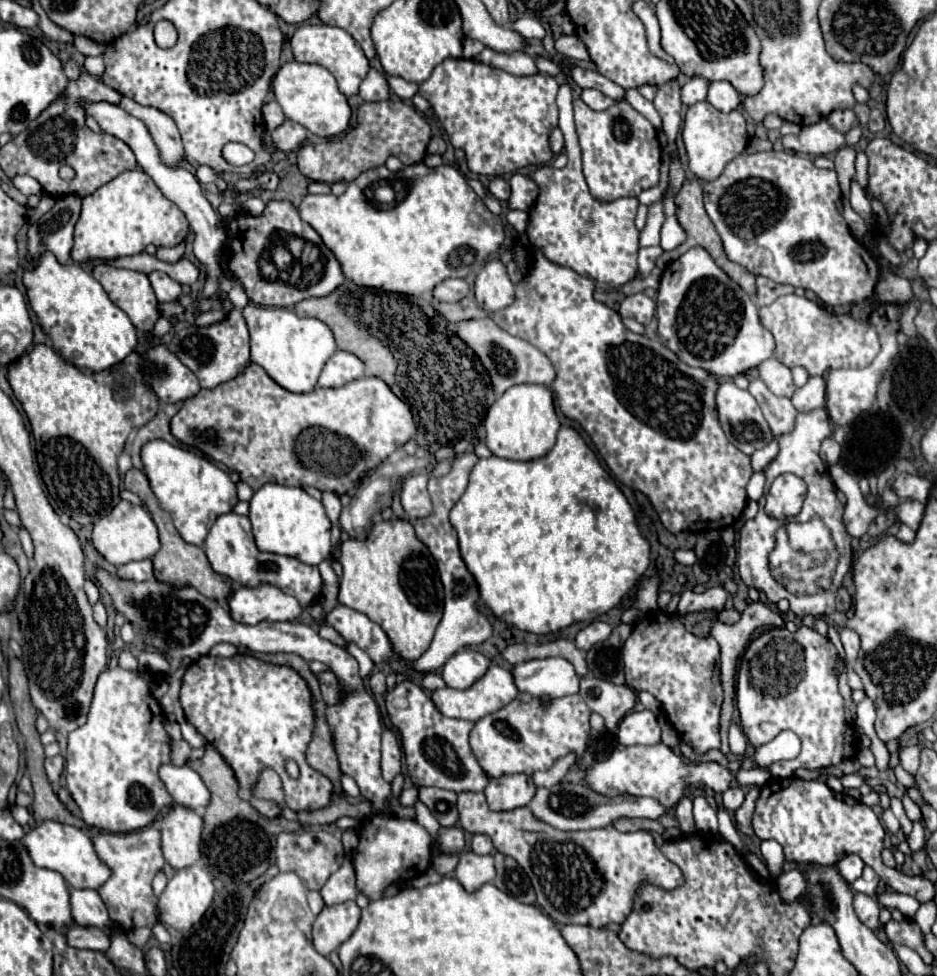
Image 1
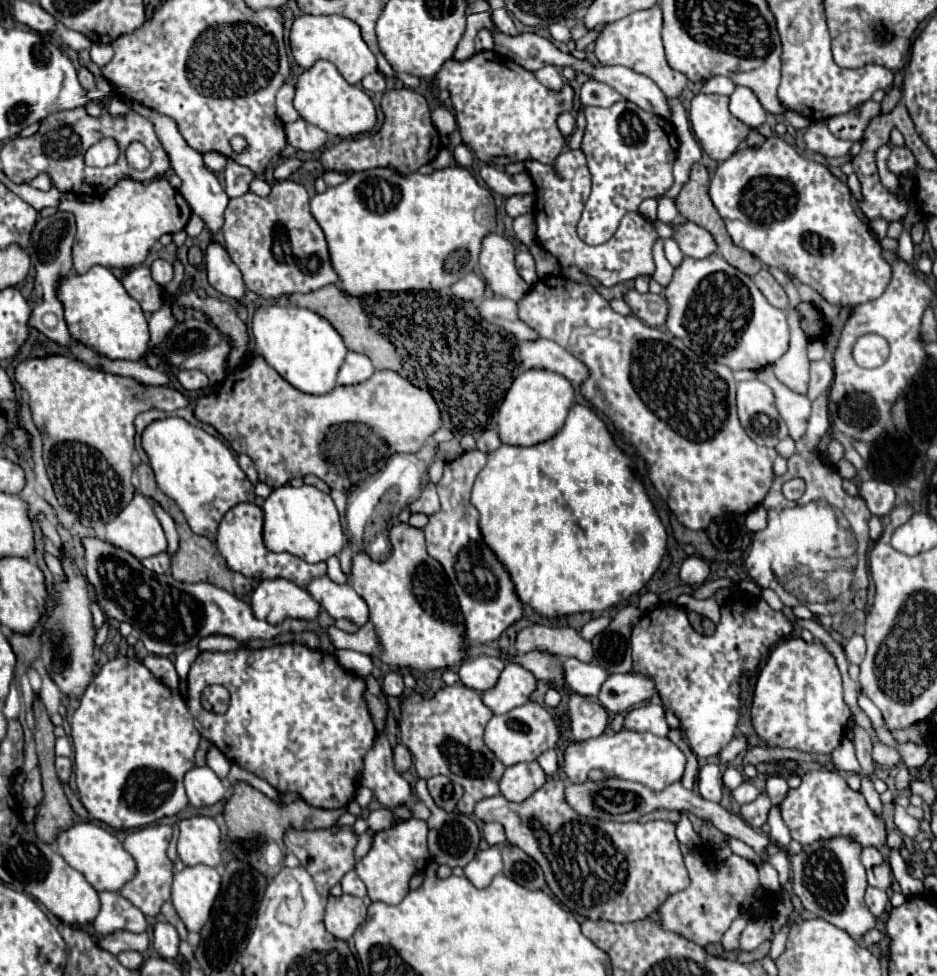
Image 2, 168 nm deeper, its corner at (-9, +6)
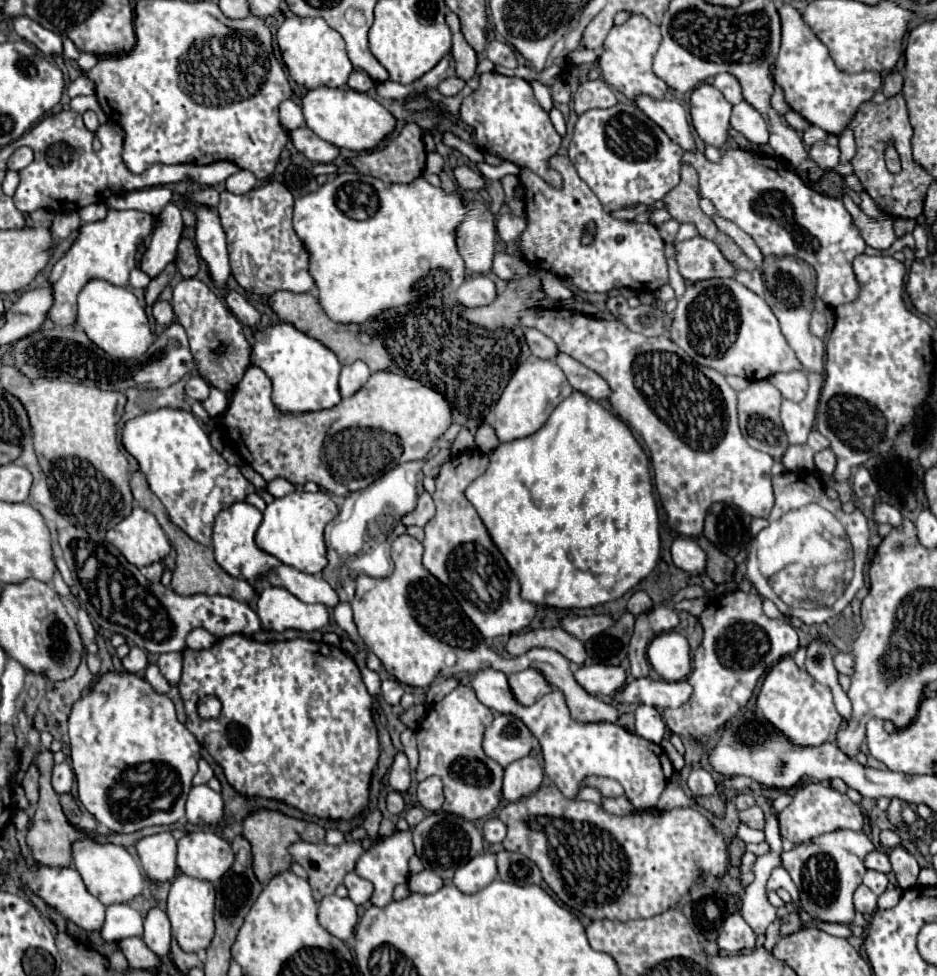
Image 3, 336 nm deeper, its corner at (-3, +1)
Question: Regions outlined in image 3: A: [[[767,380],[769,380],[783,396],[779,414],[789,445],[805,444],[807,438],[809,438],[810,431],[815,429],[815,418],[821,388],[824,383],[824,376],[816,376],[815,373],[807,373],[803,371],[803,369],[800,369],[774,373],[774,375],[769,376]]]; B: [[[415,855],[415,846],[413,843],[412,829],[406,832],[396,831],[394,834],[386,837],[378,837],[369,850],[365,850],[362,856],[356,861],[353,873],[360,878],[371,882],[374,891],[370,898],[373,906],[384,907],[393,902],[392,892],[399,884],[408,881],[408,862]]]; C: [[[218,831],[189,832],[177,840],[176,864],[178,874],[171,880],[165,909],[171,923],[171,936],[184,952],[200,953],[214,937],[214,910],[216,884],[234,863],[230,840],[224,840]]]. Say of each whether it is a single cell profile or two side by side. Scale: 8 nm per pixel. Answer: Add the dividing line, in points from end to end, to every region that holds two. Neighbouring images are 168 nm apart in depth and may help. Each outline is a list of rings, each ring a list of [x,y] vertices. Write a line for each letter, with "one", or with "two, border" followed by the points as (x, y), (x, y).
A: two, border (807, 373), (808, 384), (804, 397), (799, 401), (783, 399)
B: one
C: two, border (178, 873), (186, 873), (215, 884)

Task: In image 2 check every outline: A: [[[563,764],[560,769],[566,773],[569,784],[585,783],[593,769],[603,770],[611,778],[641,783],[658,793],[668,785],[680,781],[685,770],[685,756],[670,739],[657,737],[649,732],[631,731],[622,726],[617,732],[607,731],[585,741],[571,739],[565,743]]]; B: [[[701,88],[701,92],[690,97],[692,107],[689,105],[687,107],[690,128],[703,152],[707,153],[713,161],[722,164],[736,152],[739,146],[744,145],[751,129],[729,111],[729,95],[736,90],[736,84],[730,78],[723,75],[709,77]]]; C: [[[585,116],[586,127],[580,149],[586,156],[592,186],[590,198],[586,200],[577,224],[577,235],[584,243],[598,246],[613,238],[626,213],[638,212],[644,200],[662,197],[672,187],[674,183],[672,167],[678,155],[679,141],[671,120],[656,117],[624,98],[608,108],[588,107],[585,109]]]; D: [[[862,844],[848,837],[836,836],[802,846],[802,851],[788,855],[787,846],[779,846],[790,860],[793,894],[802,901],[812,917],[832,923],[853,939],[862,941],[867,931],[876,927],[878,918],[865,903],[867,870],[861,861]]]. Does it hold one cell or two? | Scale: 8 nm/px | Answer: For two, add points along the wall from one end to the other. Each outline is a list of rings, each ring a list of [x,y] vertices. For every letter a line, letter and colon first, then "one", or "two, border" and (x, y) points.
A: one
B: two, border (701, 92), (715, 93), (728, 96)
C: one
D: one

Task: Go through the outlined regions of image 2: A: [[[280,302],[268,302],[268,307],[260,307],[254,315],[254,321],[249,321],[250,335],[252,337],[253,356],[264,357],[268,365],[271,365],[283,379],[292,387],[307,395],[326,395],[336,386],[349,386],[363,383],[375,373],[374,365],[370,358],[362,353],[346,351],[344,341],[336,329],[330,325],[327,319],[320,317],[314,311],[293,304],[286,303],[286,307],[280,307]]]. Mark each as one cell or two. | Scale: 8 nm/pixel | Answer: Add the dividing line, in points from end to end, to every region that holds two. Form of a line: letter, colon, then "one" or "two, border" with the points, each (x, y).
A: two, border (346, 351), (343, 362), (337, 370), (337, 385)

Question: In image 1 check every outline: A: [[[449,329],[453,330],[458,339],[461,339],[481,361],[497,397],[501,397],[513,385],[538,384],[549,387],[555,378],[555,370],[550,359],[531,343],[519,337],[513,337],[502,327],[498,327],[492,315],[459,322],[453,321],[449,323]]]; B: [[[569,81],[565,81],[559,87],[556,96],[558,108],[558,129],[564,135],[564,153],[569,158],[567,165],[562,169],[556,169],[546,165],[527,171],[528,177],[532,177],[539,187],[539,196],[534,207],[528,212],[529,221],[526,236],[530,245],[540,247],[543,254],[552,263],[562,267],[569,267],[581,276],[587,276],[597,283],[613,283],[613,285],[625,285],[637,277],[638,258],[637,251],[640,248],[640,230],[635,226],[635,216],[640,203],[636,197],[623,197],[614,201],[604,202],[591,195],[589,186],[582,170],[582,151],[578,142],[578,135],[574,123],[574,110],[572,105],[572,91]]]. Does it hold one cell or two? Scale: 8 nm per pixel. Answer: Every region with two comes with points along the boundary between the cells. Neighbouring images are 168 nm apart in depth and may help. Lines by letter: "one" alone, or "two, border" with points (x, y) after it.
A: one
B: one

